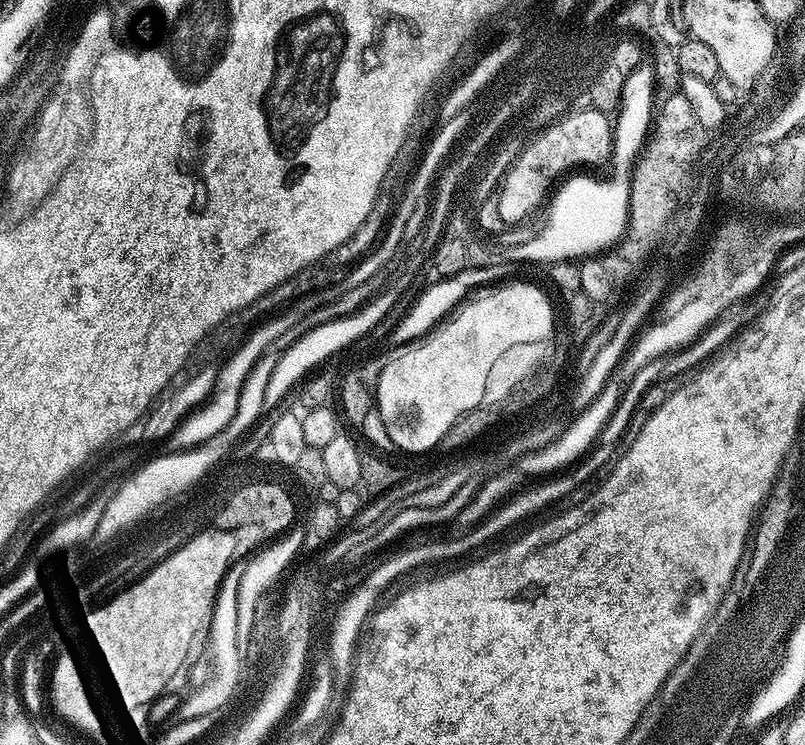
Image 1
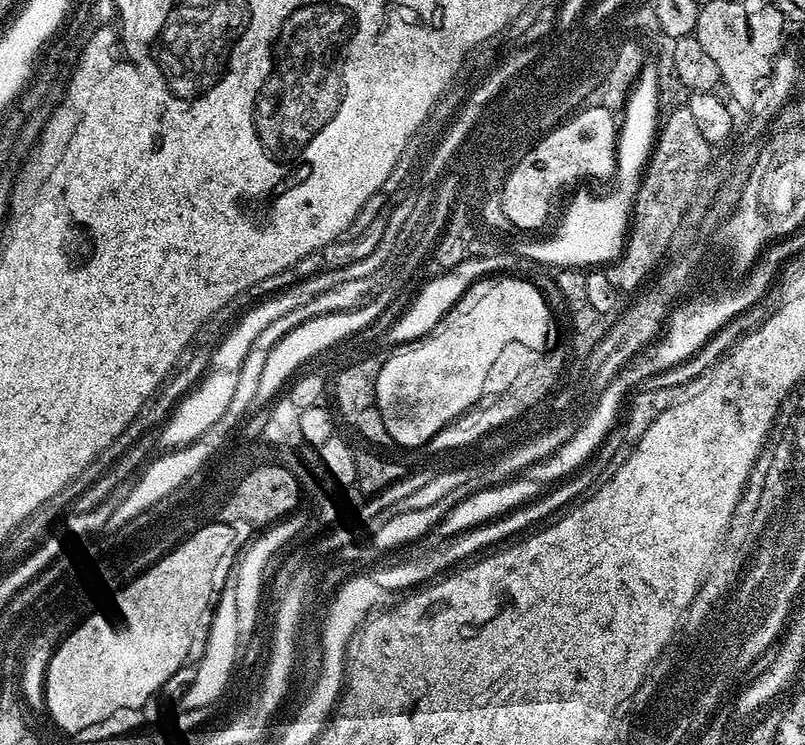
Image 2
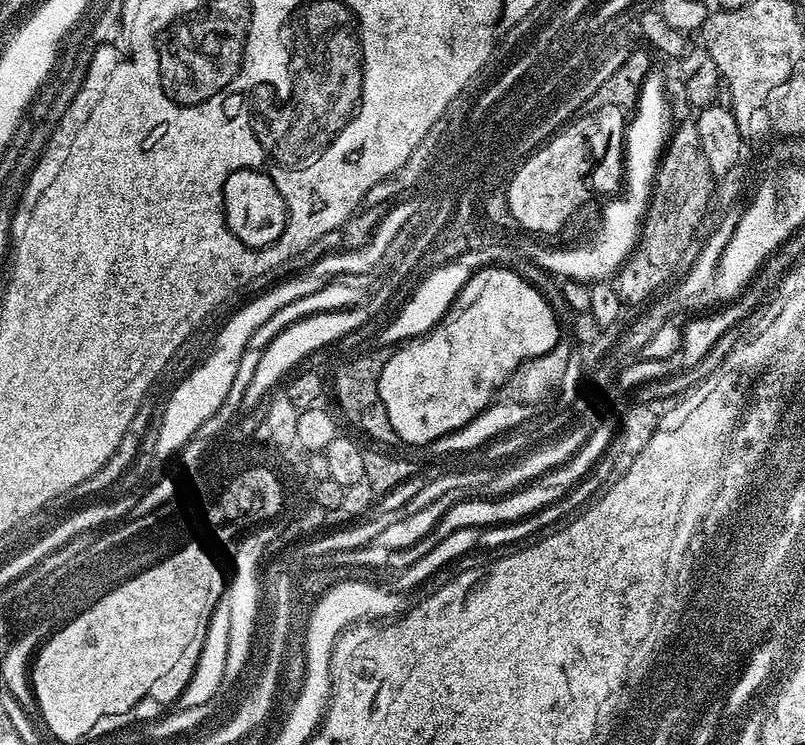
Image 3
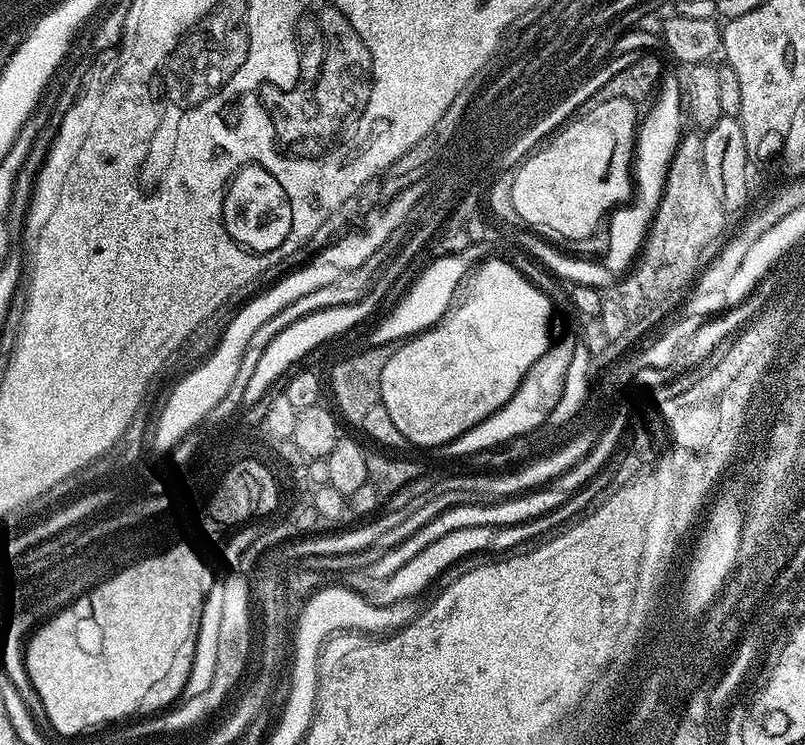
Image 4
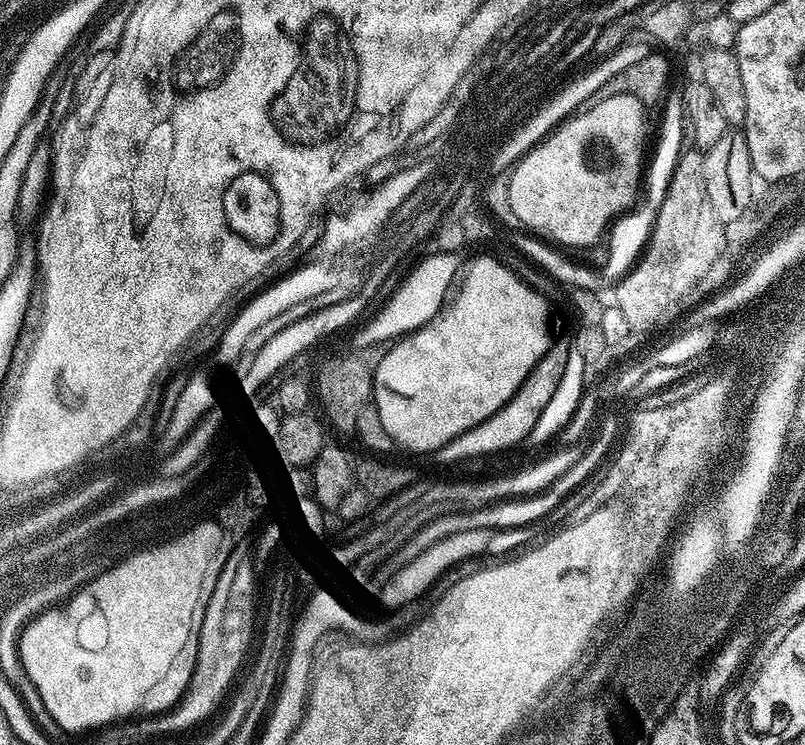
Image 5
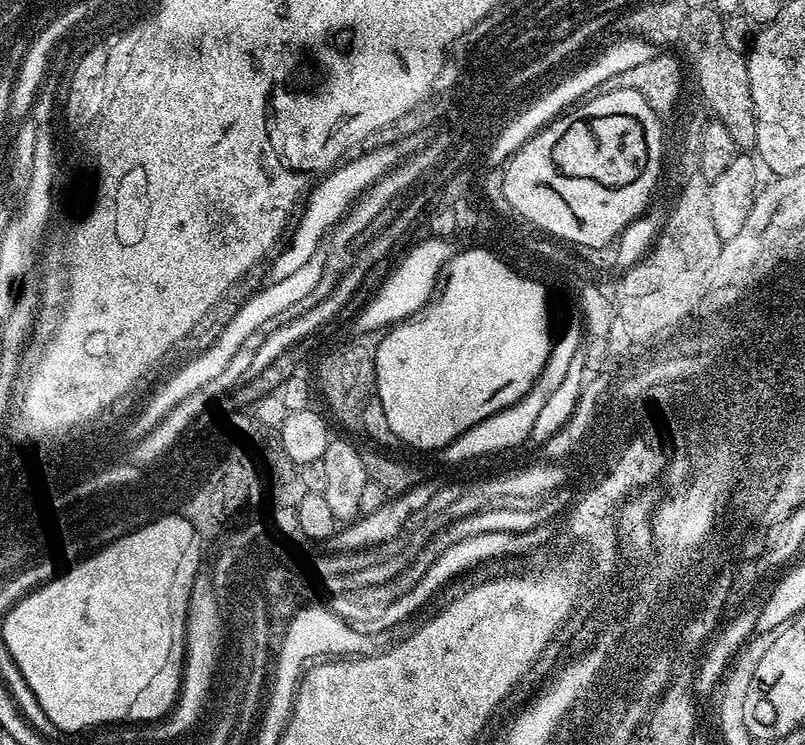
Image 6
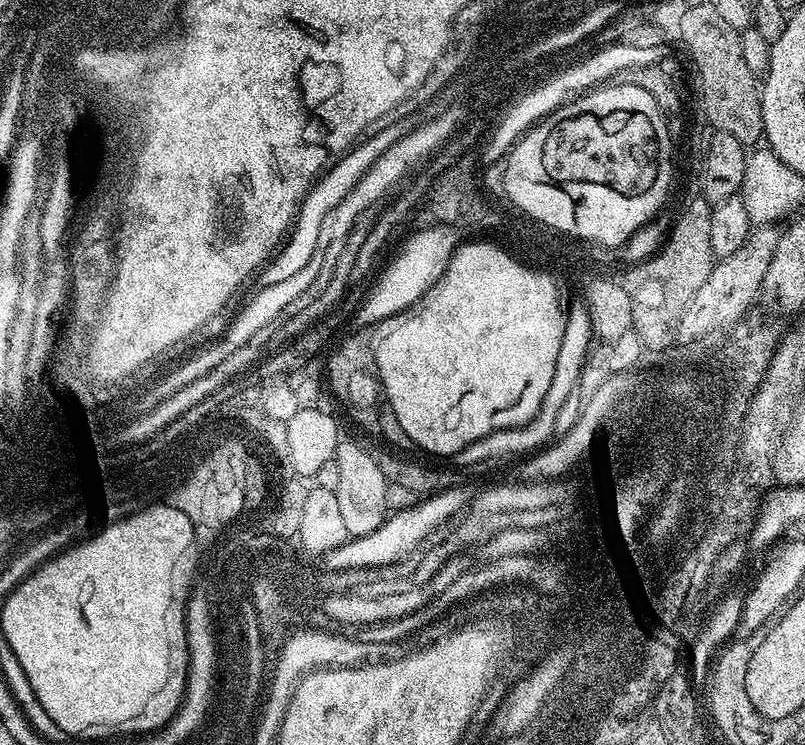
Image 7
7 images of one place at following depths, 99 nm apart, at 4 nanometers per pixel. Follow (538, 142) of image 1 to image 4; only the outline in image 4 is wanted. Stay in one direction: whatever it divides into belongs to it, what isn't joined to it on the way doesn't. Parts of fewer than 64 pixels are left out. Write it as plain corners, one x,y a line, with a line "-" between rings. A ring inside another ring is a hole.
622,98
602,102
594,106
590,114
565,123
543,145
544,149
533,151
515,169
512,177
516,177
510,181
513,208
529,229
540,234
553,232
564,240
584,240
599,226
600,219
602,224
609,213
633,199
634,141
638,135
636,112
638,112
637,105

